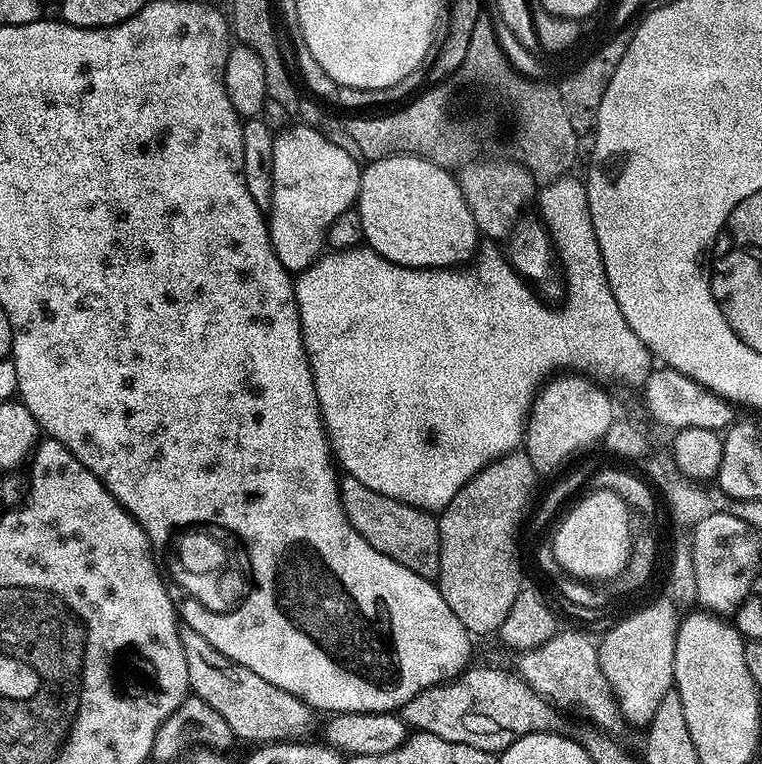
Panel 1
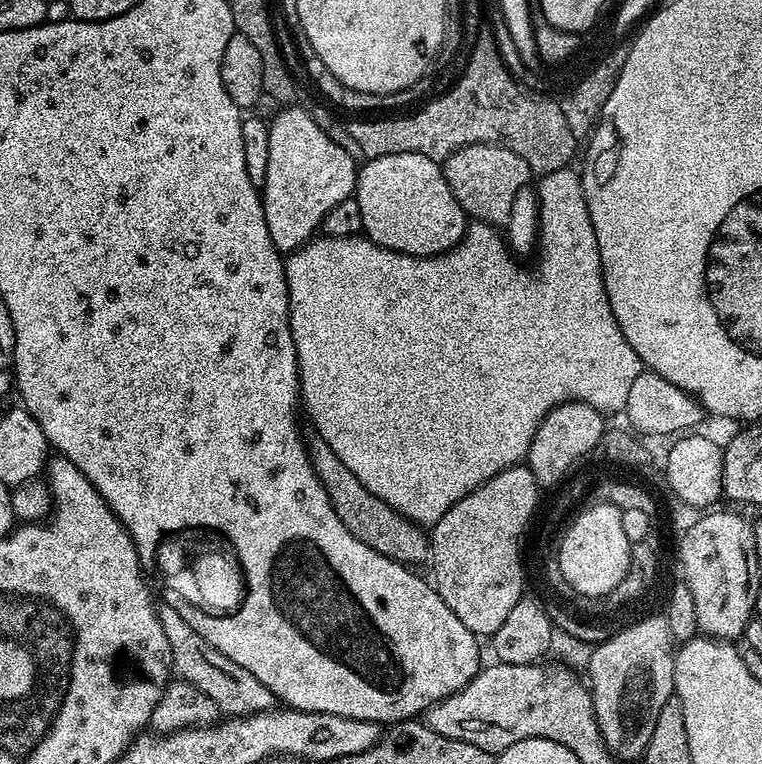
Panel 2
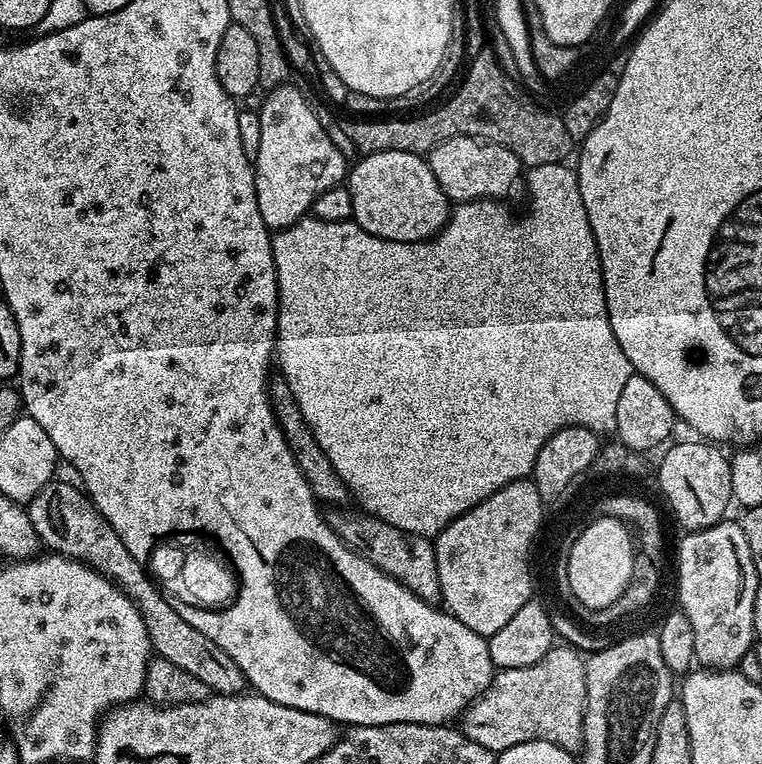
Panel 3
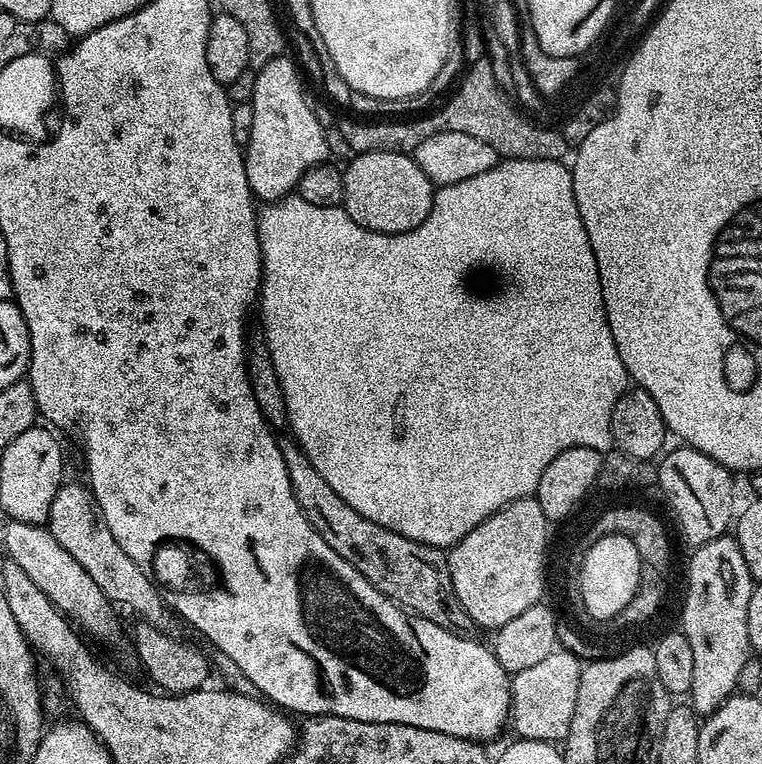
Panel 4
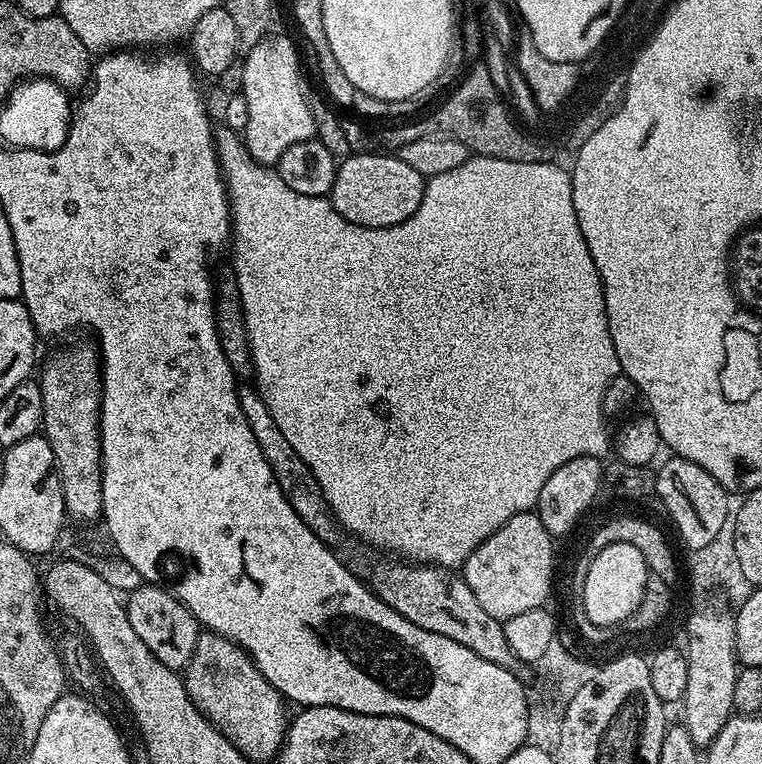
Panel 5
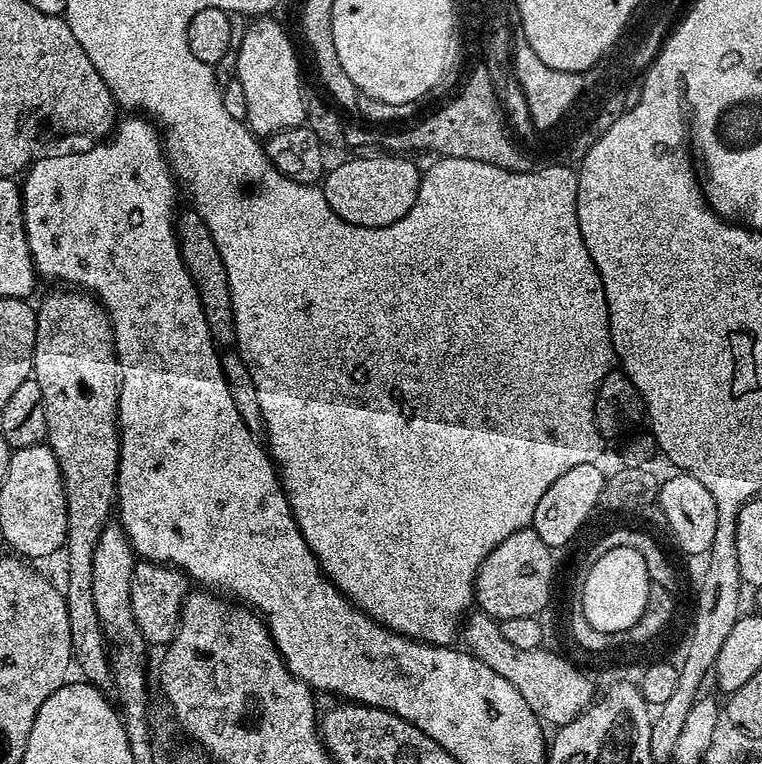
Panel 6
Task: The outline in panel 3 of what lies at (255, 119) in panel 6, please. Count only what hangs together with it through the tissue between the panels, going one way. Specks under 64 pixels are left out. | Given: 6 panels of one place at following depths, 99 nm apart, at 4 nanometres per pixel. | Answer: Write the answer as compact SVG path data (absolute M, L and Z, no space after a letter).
M287 82L278 85L271 89L264 97L264 104L259 110L260 121L262 122L262 139L258 142L258 154L254 158L254 171L256 173L256 197L258 198L258 210L262 214L262 218L266 222L266 226L270 230L279 230L289 228L290 225L296 223L297 220L309 215L311 206L325 189L339 185L346 176L346 157L341 154L334 146L334 142L330 142L330 138L326 134L326 130L322 126L322 122L318 122L318 118L314 114L309 97L304 97L298 89L295 88L292 82Z

